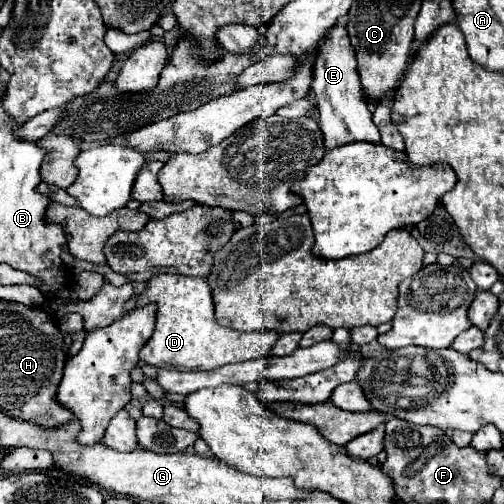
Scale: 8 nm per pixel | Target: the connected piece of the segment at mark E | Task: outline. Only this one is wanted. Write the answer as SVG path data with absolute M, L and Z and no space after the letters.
M335 24L317 46L317 52L319 54L315 56L315 64L313 64L311 92L315 94L319 108L319 126L323 130L325 148L331 150L335 146L343 146L349 142L379 144L379 130L371 122L371 112L365 102L357 74L355 48L349 40L347 28L343 24Z

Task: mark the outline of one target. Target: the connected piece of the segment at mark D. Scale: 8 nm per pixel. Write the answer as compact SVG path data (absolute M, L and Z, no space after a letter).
M159 274L147 282L147 288L137 296L135 306L157 304L157 326L139 358L155 368L167 370L213 370L225 364L255 360L267 356L277 342L275 332L235 332L223 328L213 316L213 298L205 278Z

